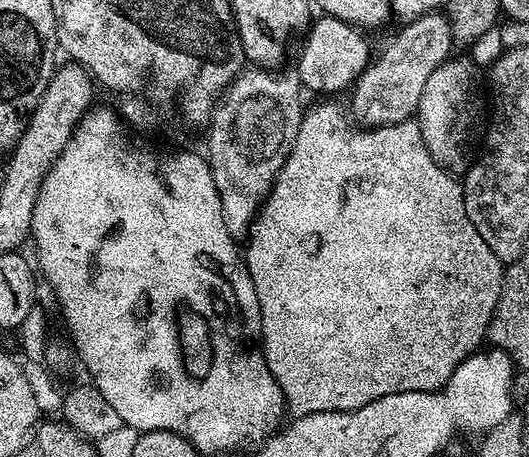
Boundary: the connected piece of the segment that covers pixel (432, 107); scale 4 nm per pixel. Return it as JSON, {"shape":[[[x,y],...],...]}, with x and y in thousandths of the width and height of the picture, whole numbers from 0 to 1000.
{"shape":[[[853,123],[832,140],[832,149],[824,149],[824,158],[817,158],[817,166],[809,166],[809,184],[802,184],[802,201],[794,208],[786,252],[794,298],[802,298],[802,315],[817,350],[824,350],[828,363],[837,363],[841,372],[853,376],[879,374],[885,361],[881,309],[888,302],[888,247],[896,241],[896,155],[900,155],[900,144],[887,125]]]}

